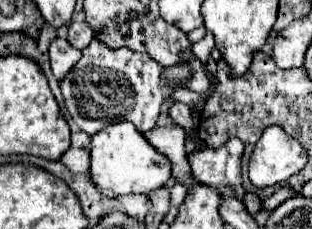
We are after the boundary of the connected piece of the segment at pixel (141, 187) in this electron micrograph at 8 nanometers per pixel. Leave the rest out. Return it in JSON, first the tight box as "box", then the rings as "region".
{"box":[91,123,171,195],"region":[[[115,123],[91,137],[91,179],[99,189],[109,189],[113,195],[141,193],[149,195],[165,187],[171,177],[171,161],[163,157],[131,123]]]}

